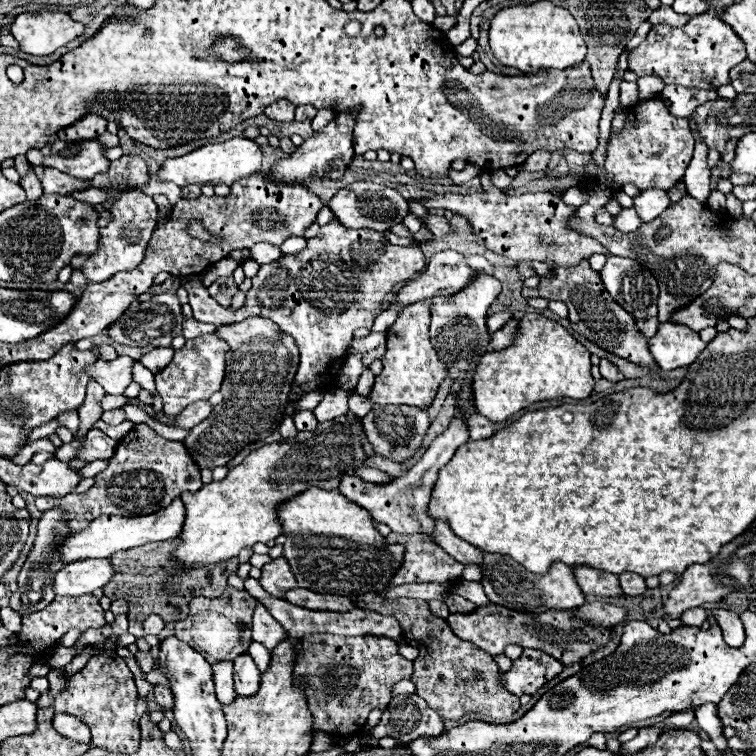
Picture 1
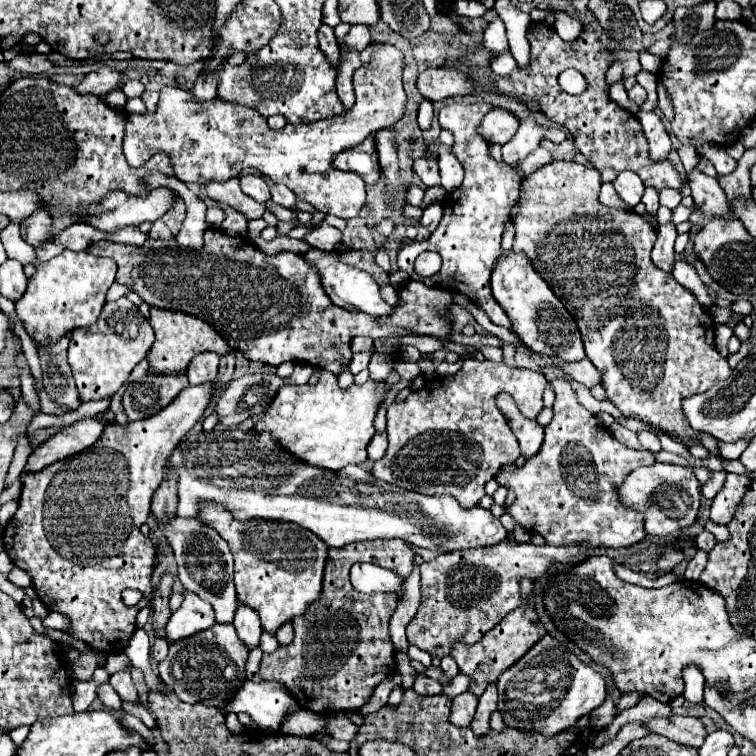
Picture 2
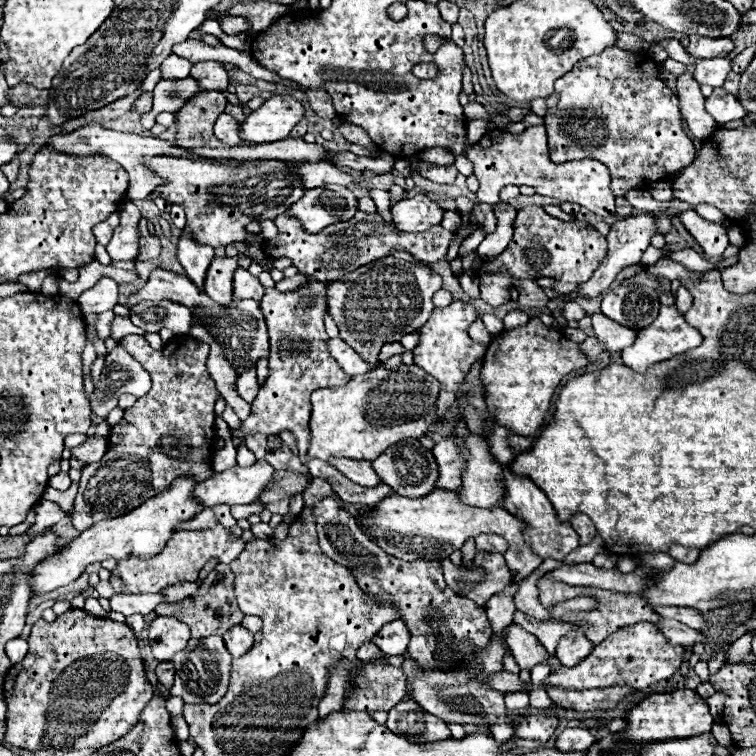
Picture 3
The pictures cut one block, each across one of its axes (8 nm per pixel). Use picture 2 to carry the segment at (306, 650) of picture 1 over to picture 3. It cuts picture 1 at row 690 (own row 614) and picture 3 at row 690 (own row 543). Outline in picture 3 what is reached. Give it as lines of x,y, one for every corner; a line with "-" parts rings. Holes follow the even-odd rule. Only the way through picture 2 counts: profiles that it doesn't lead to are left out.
366,666
356,674
356,686
346,700
348,710
388,712
406,696
406,674
394,666

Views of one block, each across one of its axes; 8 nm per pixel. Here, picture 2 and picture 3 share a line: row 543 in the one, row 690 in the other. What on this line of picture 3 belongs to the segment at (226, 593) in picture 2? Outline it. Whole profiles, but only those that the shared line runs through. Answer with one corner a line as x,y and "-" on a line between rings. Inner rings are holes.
220,634
208,638
192,638
186,650
180,650
172,658
172,662
176,666
176,680
174,686
170,688
170,696
178,696
188,704
214,704
226,694
232,656
228,654

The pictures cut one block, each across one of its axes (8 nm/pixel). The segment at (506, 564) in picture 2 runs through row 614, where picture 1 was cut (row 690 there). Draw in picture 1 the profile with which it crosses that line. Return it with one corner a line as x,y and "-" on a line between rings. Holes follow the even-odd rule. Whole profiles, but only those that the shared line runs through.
364,594
360,604
362,608
376,610
380,614
388,614
400,620
406,644
416,646
420,650
420,656
414,662
414,674
410,678
416,686
416,694
424,698
426,704
442,718
460,720
462,716
468,716
468,712
480,712
494,720
500,720
512,716
520,708
518,696
506,692
504,686
500,686
500,672
492,656
484,654
472,642
456,638
446,620
430,614
428,604
424,600
384,600
378,594

